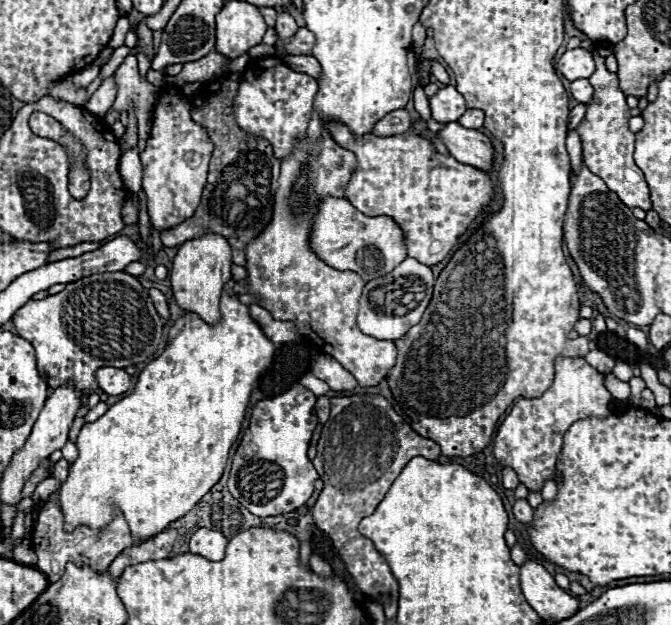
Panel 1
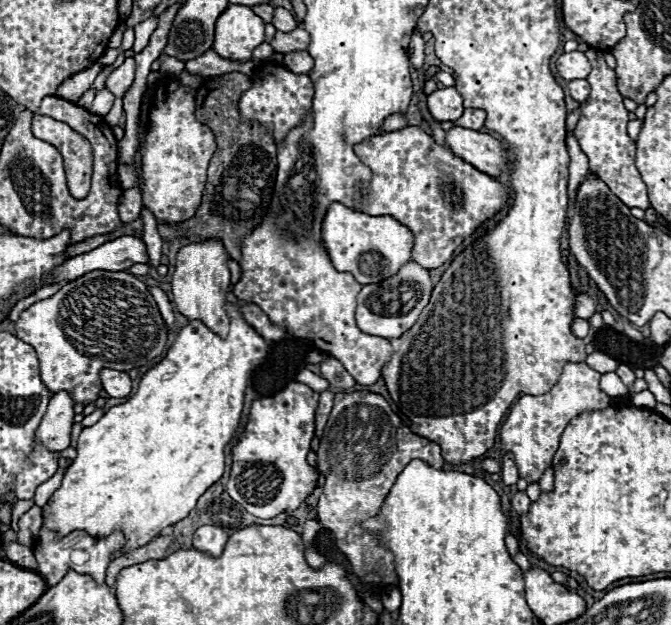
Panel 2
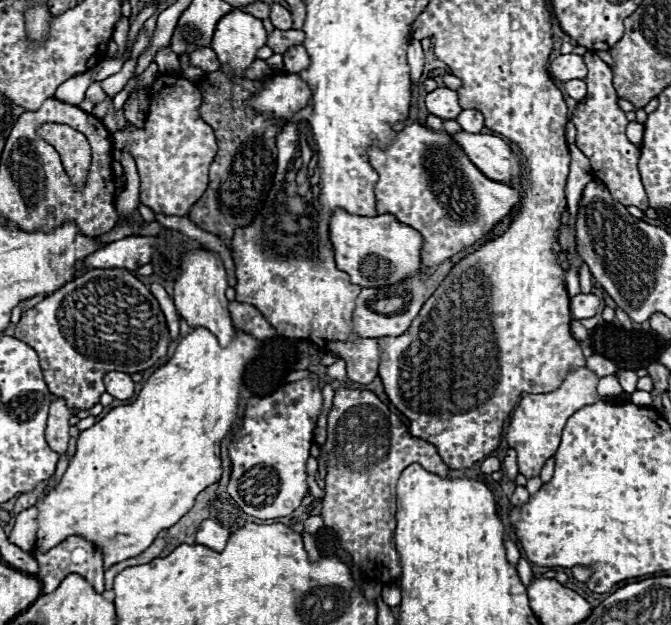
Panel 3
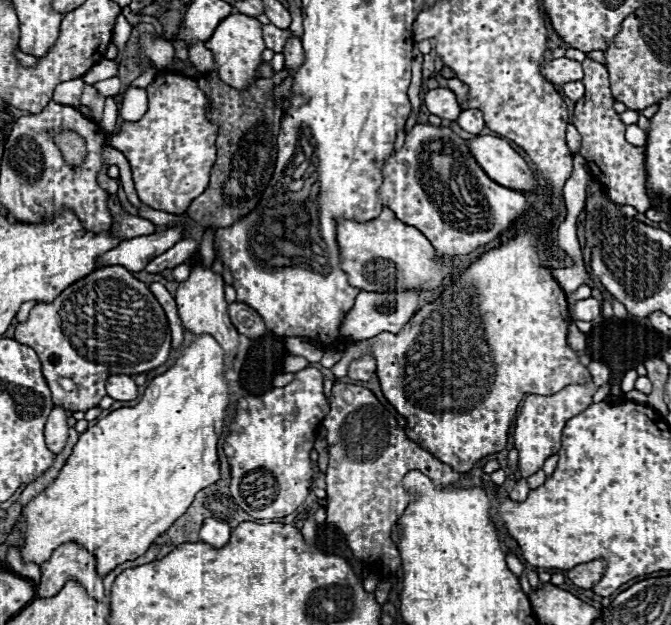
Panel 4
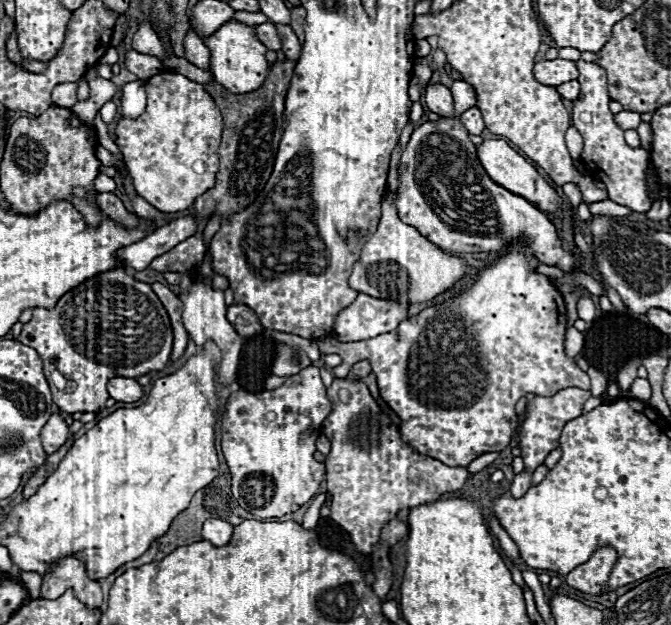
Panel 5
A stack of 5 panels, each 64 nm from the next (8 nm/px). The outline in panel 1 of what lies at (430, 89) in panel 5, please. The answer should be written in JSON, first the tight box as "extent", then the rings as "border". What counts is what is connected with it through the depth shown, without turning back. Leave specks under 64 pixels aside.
{"extent":[430,86,466,124],"border":[[[454,86],[438,90],[438,94],[430,98],[430,108],[432,108],[432,118],[442,124],[456,122],[466,112],[464,98],[460,92],[456,92]]]}

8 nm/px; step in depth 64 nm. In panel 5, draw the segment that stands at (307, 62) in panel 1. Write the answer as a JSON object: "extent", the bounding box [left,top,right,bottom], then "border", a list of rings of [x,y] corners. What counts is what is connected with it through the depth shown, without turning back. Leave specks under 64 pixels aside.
{"extent":[276,24,302,62],"border":[[[276,24],[276,28],[278,28],[280,36],[282,36],[282,52],[286,54],[288,60],[296,62],[296,60],[300,58],[300,52],[302,52],[302,46],[300,46],[296,34],[292,32],[290,26],[278,26],[278,24]]]}

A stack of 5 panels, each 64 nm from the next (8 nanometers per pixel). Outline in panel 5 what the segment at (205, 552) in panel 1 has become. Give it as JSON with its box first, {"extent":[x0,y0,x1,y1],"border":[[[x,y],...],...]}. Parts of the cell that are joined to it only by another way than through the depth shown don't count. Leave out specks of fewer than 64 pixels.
{"extent":[202,518,234,546],"border":[[[208,518],[202,528],[202,538],[212,542],[214,546],[224,546],[230,542],[232,530],[234,530],[234,526],[230,522],[220,520],[220,518]]]}

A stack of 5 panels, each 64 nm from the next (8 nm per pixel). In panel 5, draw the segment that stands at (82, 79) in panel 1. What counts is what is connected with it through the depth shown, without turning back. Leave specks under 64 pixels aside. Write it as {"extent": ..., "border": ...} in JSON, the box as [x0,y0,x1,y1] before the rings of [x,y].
{"extent":[52,82,78,106],"border":[[[64,82],[58,84],[52,92],[52,102],[60,104],[60,106],[74,106],[76,100],[76,92],[78,92],[78,84],[76,82]]]}

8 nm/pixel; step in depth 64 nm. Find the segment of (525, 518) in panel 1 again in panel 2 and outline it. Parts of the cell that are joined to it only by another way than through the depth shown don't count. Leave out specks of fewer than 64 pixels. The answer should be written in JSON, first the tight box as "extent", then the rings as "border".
{"extent":[512,492,530,516],"border":[[[518,492],[516,496],[514,496],[514,500],[512,500],[512,508],[522,516],[522,514],[526,514],[528,512],[528,508],[530,508],[530,500],[528,500],[528,496],[524,494],[524,492]]]}

